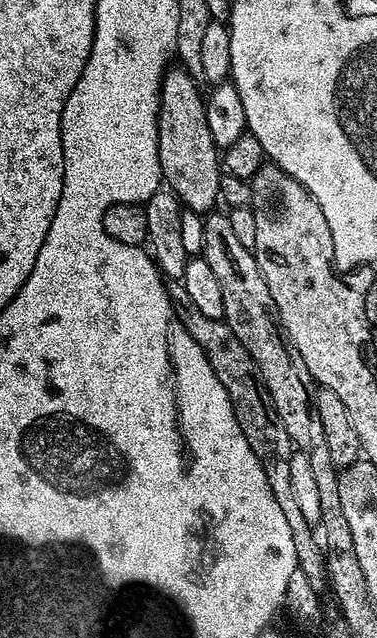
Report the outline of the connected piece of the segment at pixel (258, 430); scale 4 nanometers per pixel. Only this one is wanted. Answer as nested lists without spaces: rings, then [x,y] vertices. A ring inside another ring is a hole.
[[[169,280],[167,287],[169,299],[176,305],[177,317],[183,322],[187,334],[191,334],[191,338],[195,338],[195,342],[203,350],[207,362],[211,362],[211,370],[215,370],[215,378],[219,378],[219,382],[223,382],[223,390],[227,390],[227,398],[233,407],[235,422],[239,422],[239,430],[243,430],[243,434],[247,438],[247,446],[251,446],[255,458],[259,458],[259,466],[263,466],[263,470],[267,474],[267,482],[271,482],[271,494],[281,496],[281,500],[285,500],[285,496],[289,496],[291,487],[291,458],[295,449],[289,441],[287,430],[283,430],[283,422],[277,417],[277,412],[273,408],[264,386],[261,385],[261,375],[251,354],[247,354],[247,346],[243,346],[243,342],[239,342],[239,338],[235,338],[235,334],[225,325],[224,320],[207,318],[203,314],[199,314],[199,310],[195,310],[189,303],[187,290],[181,285],[180,280]]]

